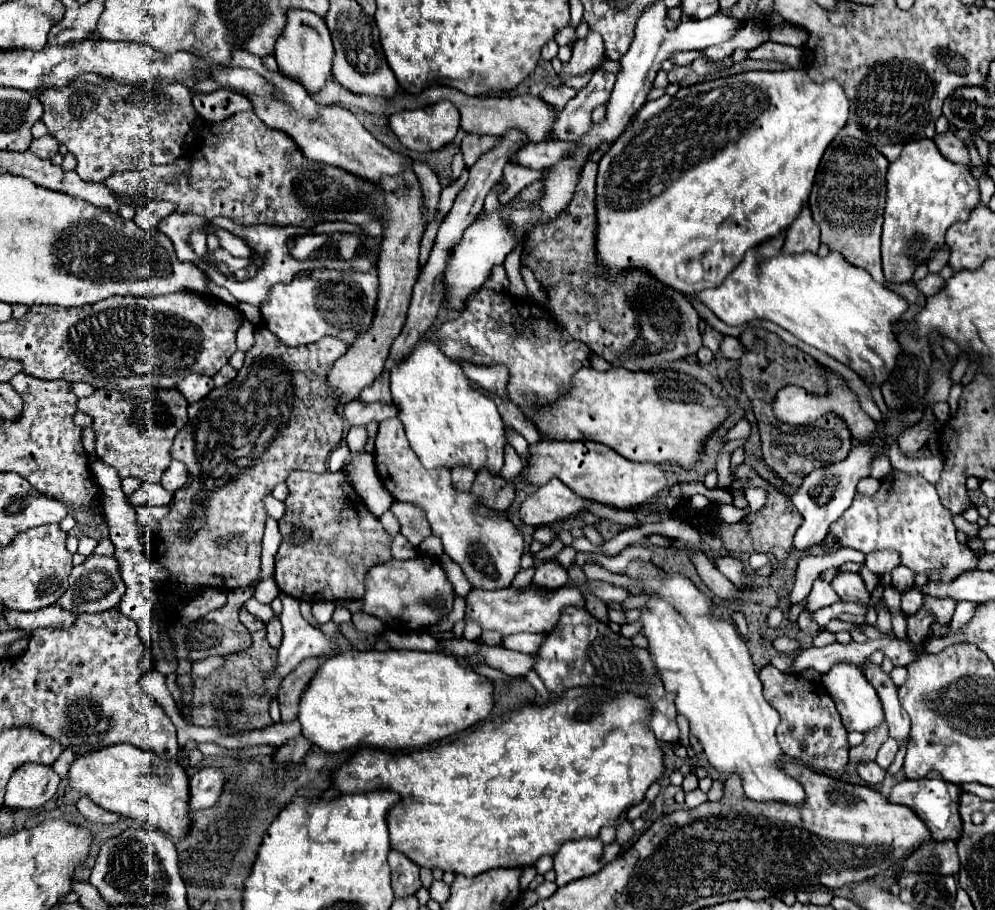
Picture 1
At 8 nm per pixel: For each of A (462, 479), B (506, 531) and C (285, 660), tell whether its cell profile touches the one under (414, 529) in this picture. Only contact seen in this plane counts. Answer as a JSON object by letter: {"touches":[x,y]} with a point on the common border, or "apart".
{"A":"apart","B":{"touches":[419,508]},"C":"apart"}

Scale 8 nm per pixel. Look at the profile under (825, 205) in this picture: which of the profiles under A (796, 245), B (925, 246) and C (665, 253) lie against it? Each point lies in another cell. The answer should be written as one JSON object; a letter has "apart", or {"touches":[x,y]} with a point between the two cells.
{"A":{"touches":[815,222]},"B":{"touches":[882,224]},"C":{"touches":[817,169]}}

